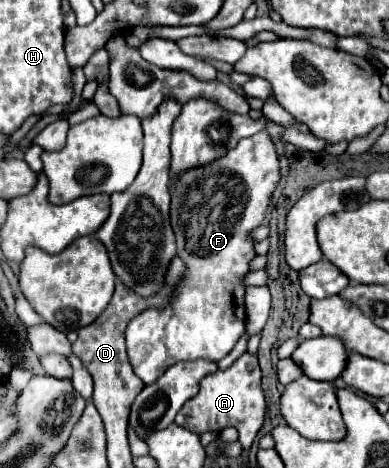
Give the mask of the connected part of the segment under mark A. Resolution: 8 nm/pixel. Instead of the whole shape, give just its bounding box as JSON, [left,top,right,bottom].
[176,351,266,451]

